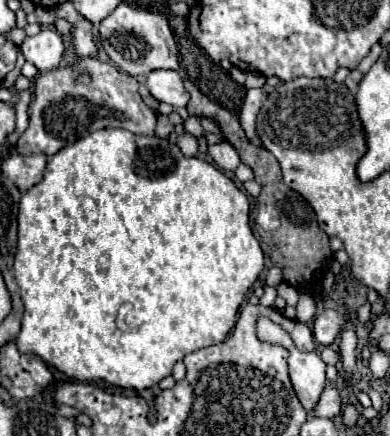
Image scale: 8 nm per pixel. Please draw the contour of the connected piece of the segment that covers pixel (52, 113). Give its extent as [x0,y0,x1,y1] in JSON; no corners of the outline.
[16,56,156,156]

